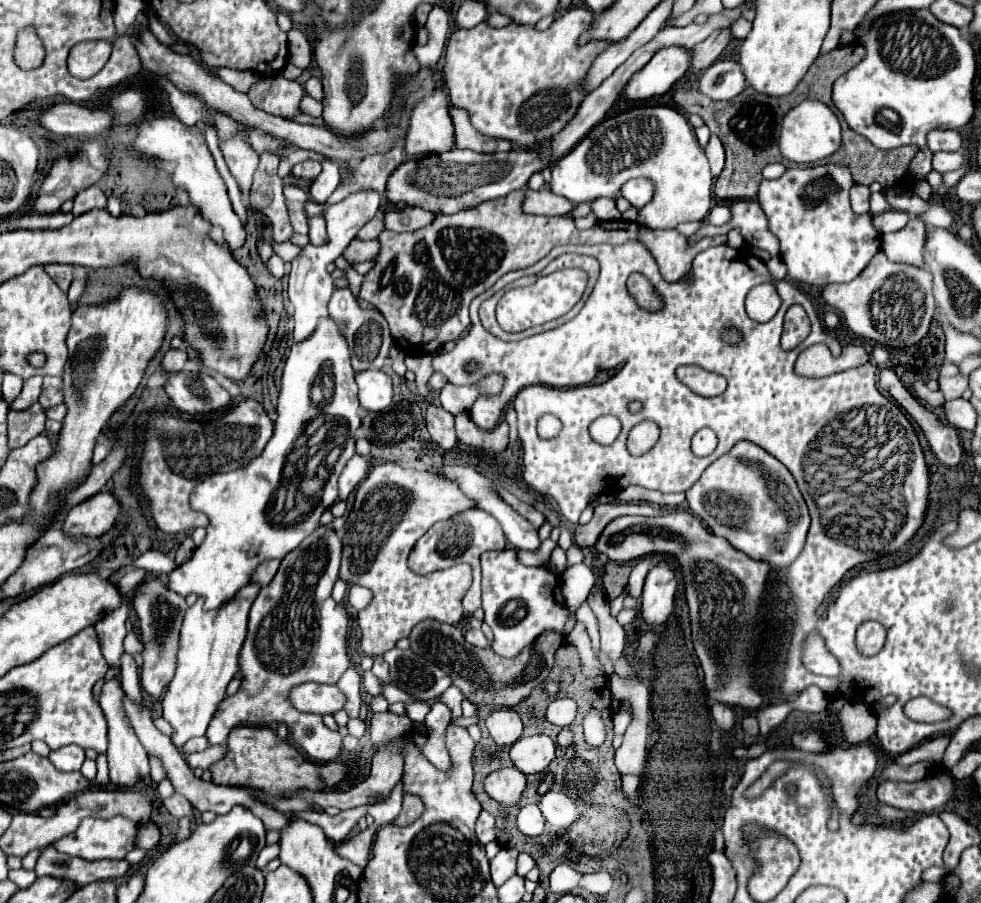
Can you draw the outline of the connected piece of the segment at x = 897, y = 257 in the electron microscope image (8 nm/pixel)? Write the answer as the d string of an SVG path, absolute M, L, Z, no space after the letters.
M910 221L902 231L882 235L882 251L890 261L924 267L926 225Z

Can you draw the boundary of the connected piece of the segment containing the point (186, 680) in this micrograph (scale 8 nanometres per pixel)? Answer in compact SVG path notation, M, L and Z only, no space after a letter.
M250 581L232 601L226 601L220 609L204 611L202 597L186 611L184 625L180 633L180 651L178 651L178 667L174 679L168 685L168 691L162 699L164 719L172 725L172 743L176 749L182 749L184 743L192 737L202 737L206 727L226 697L226 685L238 673L238 653L246 639L248 611L254 603L260 585Z

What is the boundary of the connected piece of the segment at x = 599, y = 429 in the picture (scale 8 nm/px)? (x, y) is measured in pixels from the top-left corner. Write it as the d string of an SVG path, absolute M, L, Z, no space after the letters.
M600 417L590 425L590 435L594 441L608 445L612 443L620 433L620 421L616 417Z

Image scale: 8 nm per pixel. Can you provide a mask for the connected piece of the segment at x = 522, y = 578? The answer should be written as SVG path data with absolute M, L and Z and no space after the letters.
M502 549L502 551L488 551L480 557L482 565L482 609L484 609L484 623L492 629L494 641L492 651L500 657L516 657L520 651L532 641L542 635L544 631L562 631L564 623L568 619L568 609L562 597L560 579L552 573L548 573L544 567L526 567L518 563L514 549Z

